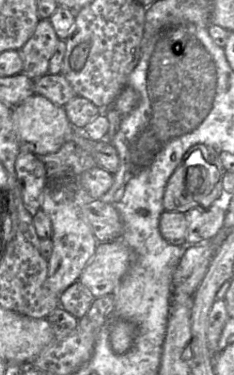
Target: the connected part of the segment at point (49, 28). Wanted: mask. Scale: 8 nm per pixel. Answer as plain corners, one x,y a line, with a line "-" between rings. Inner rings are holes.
40,19
31,37
18,50
23,62
22,73
30,79
47,74
58,40
50,20

